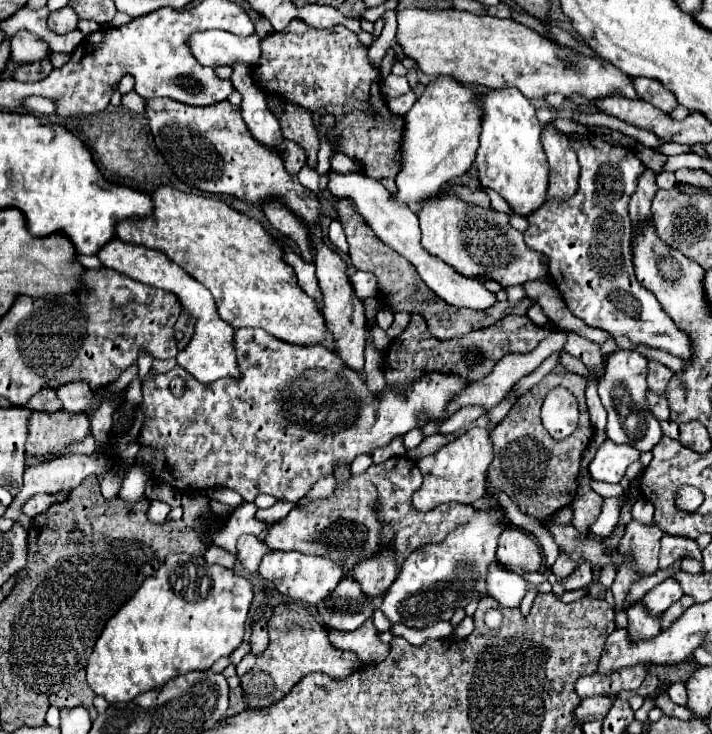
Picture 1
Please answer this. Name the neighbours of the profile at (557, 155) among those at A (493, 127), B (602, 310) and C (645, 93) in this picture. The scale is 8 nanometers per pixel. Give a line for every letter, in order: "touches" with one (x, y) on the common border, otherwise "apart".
A: touches (546, 162)
B: touches (577, 178)
C: apart

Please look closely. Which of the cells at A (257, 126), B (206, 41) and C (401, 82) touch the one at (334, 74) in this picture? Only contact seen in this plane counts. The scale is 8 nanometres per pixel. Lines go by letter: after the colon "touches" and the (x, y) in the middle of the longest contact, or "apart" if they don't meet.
A: touches (255, 84)
B: touches (260, 55)
C: touches (381, 89)

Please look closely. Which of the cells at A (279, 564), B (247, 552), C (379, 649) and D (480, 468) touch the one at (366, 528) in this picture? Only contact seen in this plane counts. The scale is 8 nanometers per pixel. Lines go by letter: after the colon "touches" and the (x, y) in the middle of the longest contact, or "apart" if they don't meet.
A: touches (315, 555)
B: touches (267, 546)
C: apart
D: touches (434, 507)

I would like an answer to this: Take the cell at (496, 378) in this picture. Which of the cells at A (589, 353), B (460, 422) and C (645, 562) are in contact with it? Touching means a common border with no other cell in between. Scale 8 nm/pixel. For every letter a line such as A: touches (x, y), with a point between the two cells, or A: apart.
A: touches (565, 341)
B: touches (470, 405)
C: apart

